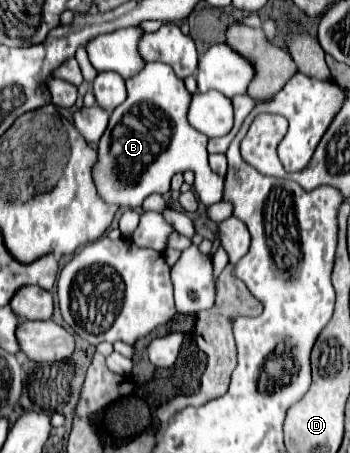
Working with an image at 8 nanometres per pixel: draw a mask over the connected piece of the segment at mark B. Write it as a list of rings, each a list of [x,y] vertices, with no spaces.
[[[150,62],[140,74],[126,80],[126,88],[128,98],[110,114],[108,128],[98,144],[98,164],[94,168],[98,194],[108,204],[138,208],[150,194],[166,194],[176,172],[192,170],[199,201],[206,206],[220,202],[224,198],[224,178],[208,166],[208,138],[190,128],[186,120],[190,92],[184,82],[174,76],[168,64]]]

